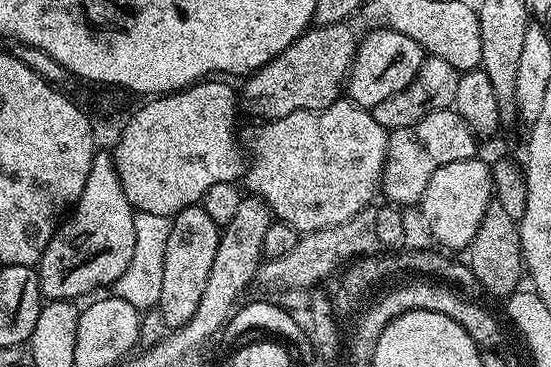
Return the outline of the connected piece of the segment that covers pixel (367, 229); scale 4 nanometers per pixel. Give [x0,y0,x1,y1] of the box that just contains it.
[257,209,382,291]

